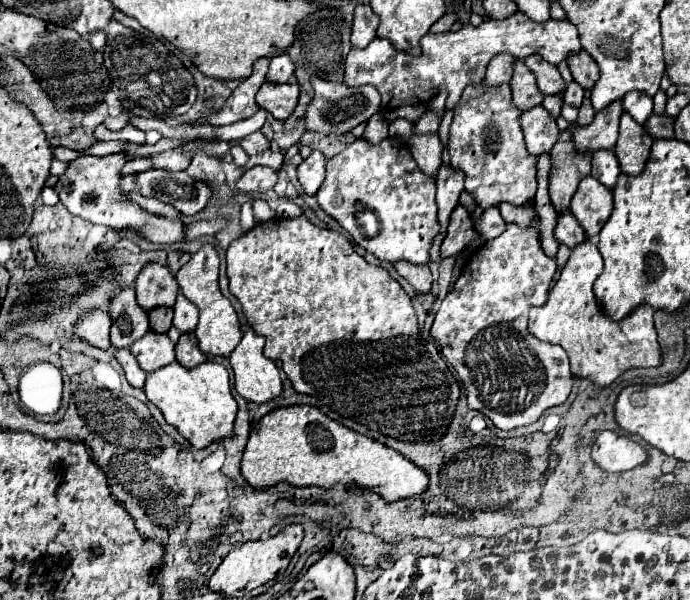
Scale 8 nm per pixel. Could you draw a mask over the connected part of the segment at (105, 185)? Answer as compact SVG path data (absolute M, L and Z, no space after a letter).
M106 154L106 156L80 156L78 160L70 162L66 172L58 178L54 190L58 192L60 202L68 208L68 212L92 222L92 224L104 224L112 230L136 230L142 238L168 244L184 240L182 230L184 224L180 220L166 220L160 216L154 216L146 210L142 210L138 204L128 200L128 194L120 188L122 182L122 168L126 162L136 160L140 156L128 156L128 154Z

